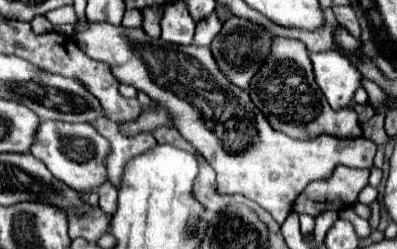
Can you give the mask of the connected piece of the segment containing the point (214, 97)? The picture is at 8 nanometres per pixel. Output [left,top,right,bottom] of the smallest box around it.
[77,24,377,224]

